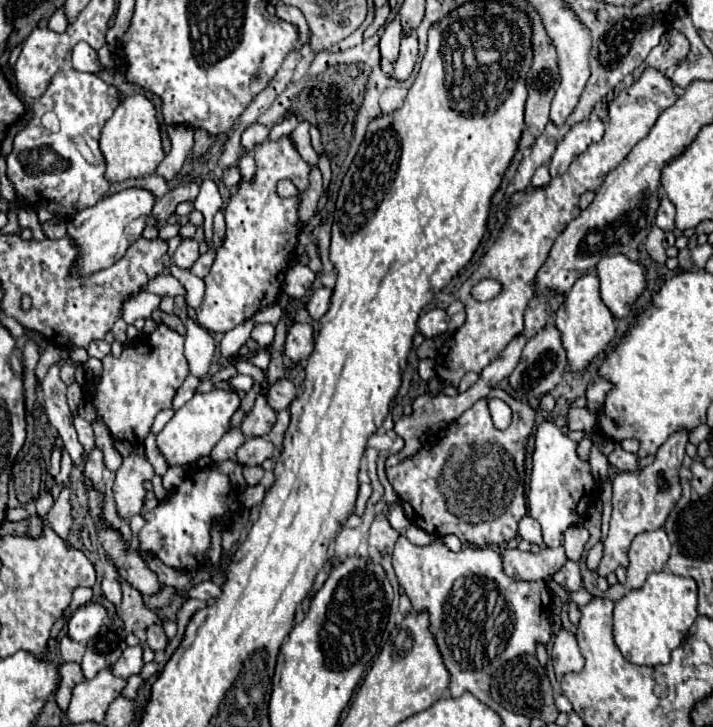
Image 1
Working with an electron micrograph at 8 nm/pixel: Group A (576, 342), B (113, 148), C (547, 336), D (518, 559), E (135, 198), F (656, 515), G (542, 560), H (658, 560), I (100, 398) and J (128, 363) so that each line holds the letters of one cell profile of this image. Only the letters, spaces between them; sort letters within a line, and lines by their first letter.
A
B
C
D G
E
F
H
I J

